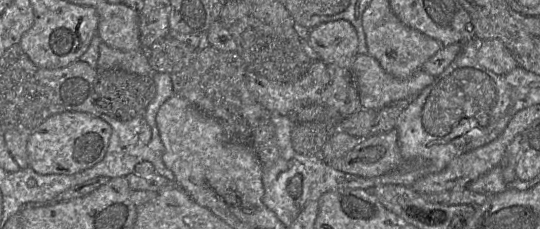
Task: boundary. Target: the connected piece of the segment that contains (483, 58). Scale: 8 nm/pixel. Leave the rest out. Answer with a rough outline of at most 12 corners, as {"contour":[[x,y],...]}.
{"contour":[[499,39],[482,40],[476,59],[504,75],[518,66]]}

